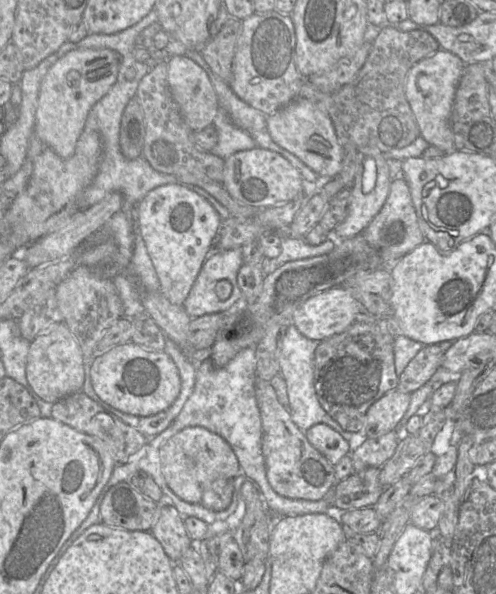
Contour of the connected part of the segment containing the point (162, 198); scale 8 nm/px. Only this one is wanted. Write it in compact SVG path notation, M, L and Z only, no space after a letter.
M167 184L151 190L136 205L139 227L160 284L160 292L172 304L183 305L207 257L213 252L222 219L213 206L190 187Z

